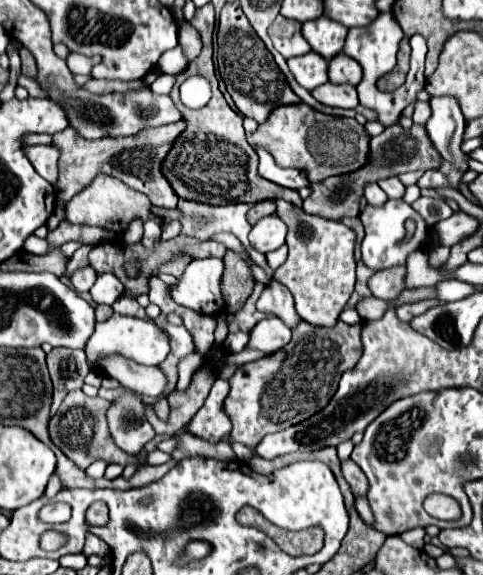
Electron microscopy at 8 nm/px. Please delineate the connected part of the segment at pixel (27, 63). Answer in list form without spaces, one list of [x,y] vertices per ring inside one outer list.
[[[20,47],[20,57],[22,57],[22,73],[26,73],[28,77],[36,77],[38,69],[36,69],[36,61],[32,57],[32,53],[26,47]]]

